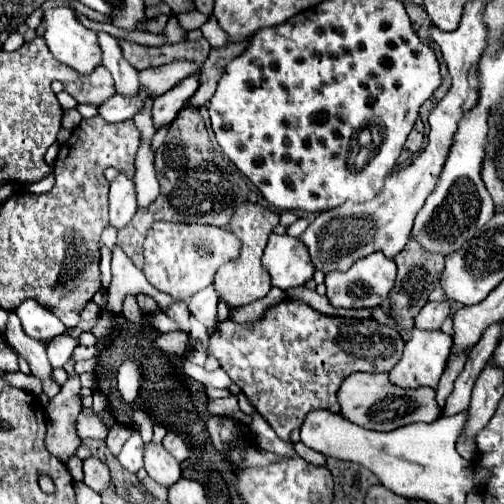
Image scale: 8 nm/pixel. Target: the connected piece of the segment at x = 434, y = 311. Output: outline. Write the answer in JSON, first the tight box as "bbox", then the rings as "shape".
{"bbox":[415,302,449,330],"shape":[[[427,302],[425,308],[415,318],[415,328],[419,330],[439,330],[443,320],[449,316],[449,302]]]}

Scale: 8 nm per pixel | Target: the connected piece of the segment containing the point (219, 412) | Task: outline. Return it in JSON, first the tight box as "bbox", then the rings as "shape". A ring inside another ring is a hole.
{"bbox":[209,396,251,424],"shape":[[[227,396],[227,398],[219,398],[219,400],[211,400],[209,402],[209,412],[213,416],[227,416],[233,418],[241,424],[251,424],[251,416],[243,414],[237,406],[237,398],[235,396]]]}

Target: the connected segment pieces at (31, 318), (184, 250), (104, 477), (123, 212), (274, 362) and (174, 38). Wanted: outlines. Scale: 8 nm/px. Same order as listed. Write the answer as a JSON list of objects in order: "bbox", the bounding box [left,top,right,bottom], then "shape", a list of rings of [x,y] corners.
[{"bbox":[15,300,65,340],"shape":[[[25,300],[15,314],[21,320],[21,326],[27,336],[37,338],[37,340],[49,340],[65,332],[65,326],[57,316],[53,316],[47,308],[37,304],[35,300]]]},{"bbox":[143,222,239,300],"shape":[[[153,222],[145,238],[143,274],[157,290],[173,296],[175,300],[189,300],[195,292],[209,286],[219,266],[239,256],[239,238],[219,226],[207,224],[179,224],[179,222]]]},{"bbox":[83,456,111,492],"shape":[[[89,456],[83,460],[83,472],[85,472],[85,484],[89,488],[93,488],[95,492],[103,492],[109,488],[111,482],[111,474],[109,474],[109,466],[97,458],[97,456]]]},{"bbox":[109,174,137,230],"shape":[[[119,174],[115,182],[111,182],[109,190],[109,224],[115,230],[125,228],[125,224],[131,222],[135,210],[137,210],[135,184],[129,176]]]},{"bbox":[211,300,403,440],"shape":[[[283,300],[281,304],[267,310],[267,314],[255,326],[241,326],[233,320],[221,322],[211,340],[211,354],[219,360],[221,368],[231,376],[231,380],[243,390],[255,410],[269,422],[275,434],[289,440],[289,434],[301,426],[301,420],[311,410],[331,410],[339,412],[337,390],[343,378],[351,372],[389,372],[403,354],[403,336],[385,324],[375,320],[357,318],[333,318],[325,316],[301,300]]]},{"bbox":[163,16,187,42],"shape":[[[169,16],[169,22],[165,24],[163,28],[163,36],[169,40],[169,42],[183,42],[187,32],[177,24],[177,18],[175,16]]]}]

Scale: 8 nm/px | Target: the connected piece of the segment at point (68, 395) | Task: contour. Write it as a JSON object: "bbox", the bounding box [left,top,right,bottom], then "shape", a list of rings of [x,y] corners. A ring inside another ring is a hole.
{"bbox":[45,360,83,462],"shape":[[[69,360],[63,366],[67,370],[69,378],[61,386],[59,394],[55,398],[51,398],[45,407],[47,427],[45,446],[61,462],[67,462],[81,444],[81,440],[75,434],[75,420],[77,420],[79,412],[83,410],[81,394],[79,394],[81,382],[79,382],[79,374],[75,372],[73,366],[75,366],[73,360]]]}

